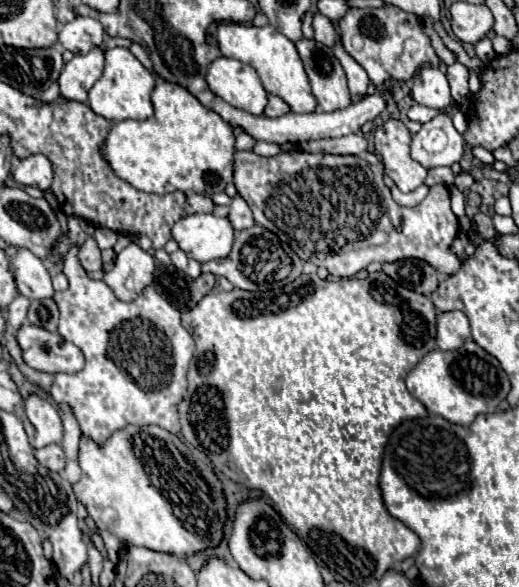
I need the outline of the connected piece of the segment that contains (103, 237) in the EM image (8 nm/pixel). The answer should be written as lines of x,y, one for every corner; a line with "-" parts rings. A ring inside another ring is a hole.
98,227
98,229
96,229
96,241
98,241
98,247
100,247
100,249
114,247
114,243
116,243
116,233
110,231
110,229

